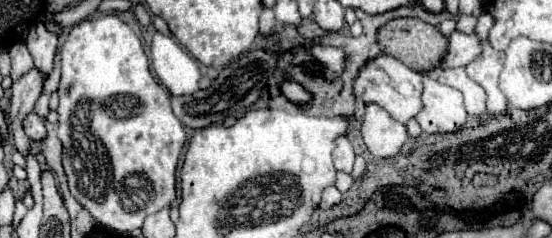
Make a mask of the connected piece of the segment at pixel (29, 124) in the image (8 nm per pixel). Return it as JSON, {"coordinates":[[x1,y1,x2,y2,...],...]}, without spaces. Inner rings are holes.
{"coordinates":[[30,113,26,119,24,119,24,131,30,139,34,141,44,141,46,139,46,127,44,127,44,121,36,115,36,113]]}

